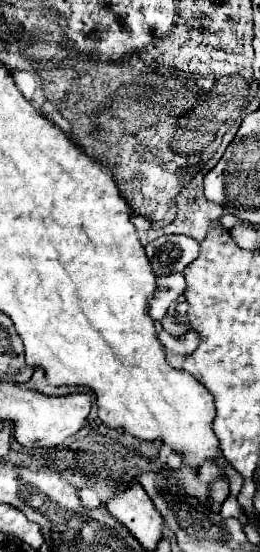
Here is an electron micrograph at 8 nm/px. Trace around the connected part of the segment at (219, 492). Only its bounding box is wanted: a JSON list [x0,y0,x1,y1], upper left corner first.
[209,479,231,513]

